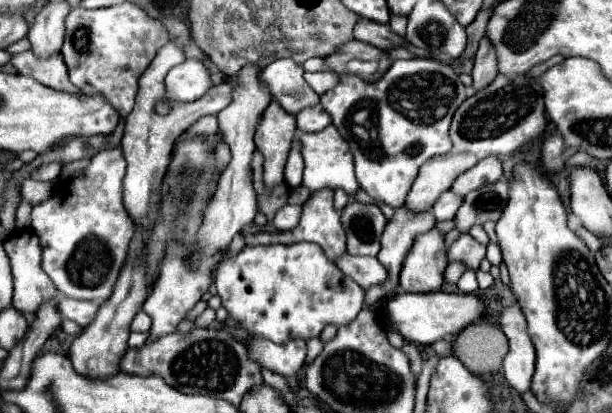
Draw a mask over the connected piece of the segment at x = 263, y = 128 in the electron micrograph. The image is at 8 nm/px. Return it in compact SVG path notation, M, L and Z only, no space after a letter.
M272 102L262 114L254 136L256 150L264 156L264 186L270 190L276 184L284 182L286 158L296 134L294 116L286 114L276 102Z

